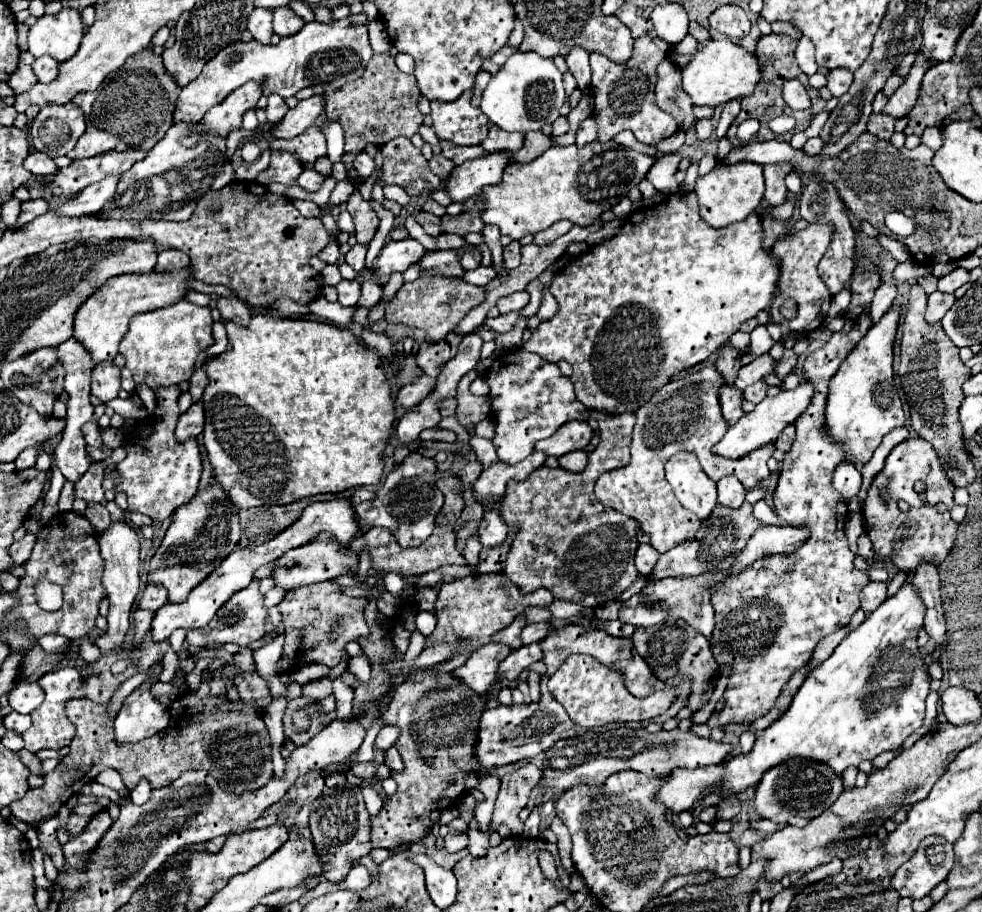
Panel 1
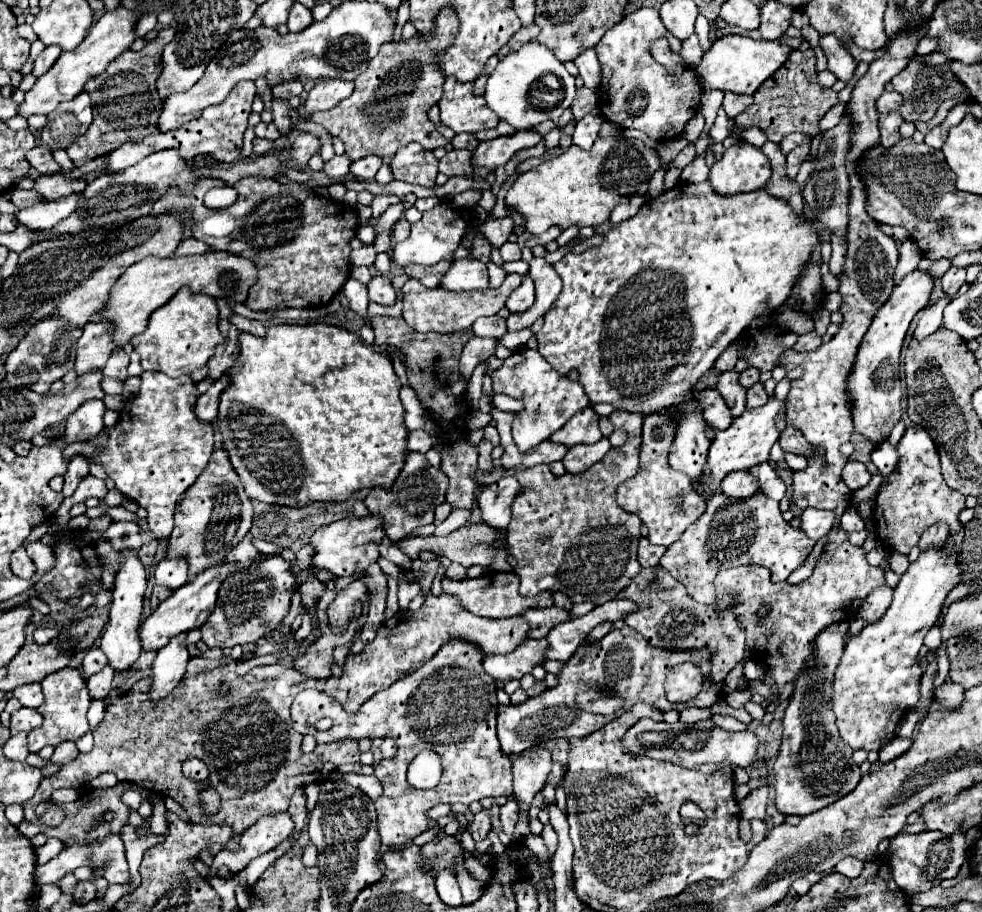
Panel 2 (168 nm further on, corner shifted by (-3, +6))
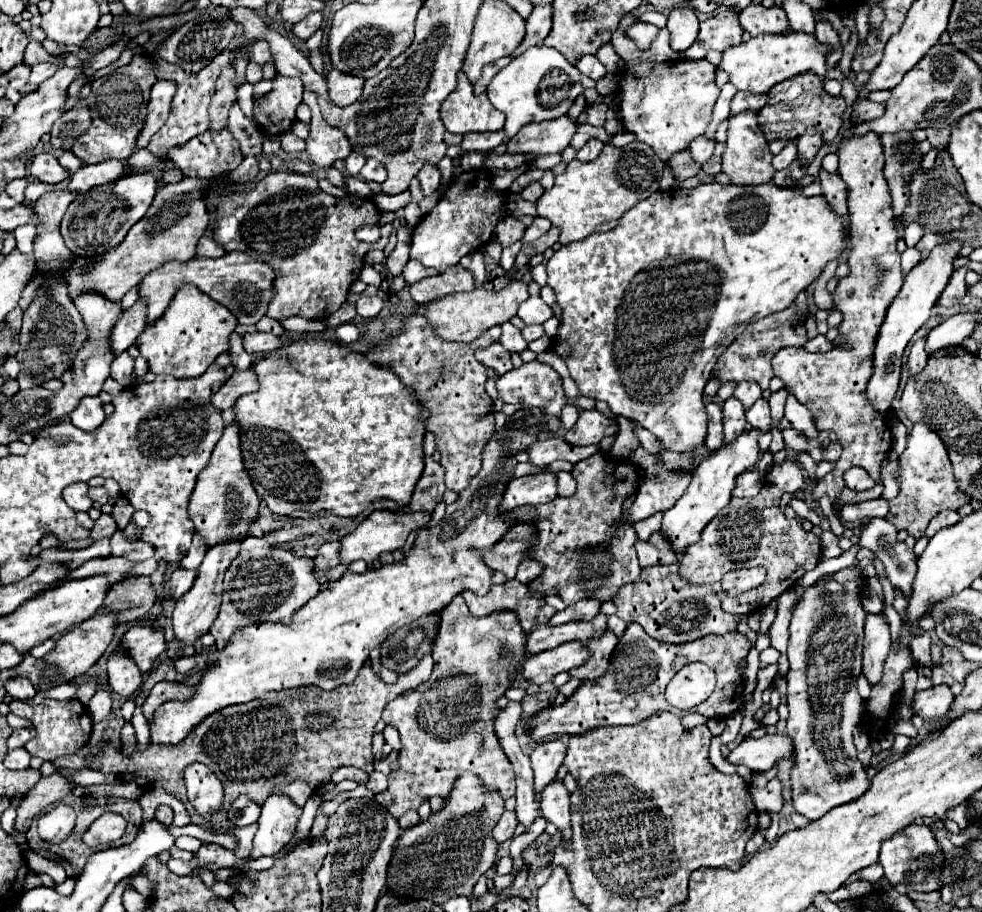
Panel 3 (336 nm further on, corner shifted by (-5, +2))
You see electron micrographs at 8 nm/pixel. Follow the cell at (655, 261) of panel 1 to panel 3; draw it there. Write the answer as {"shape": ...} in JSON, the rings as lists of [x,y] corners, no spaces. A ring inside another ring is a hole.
{"shape":[[[717,182],[699,184],[689,190],[667,190],[649,196],[635,204],[619,224],[609,232],[589,234],[585,240],[561,246],[553,258],[547,262],[547,284],[557,294],[557,304],[561,306],[561,322],[557,328],[557,336],[553,340],[553,352],[563,358],[569,368],[571,378],[575,380],[581,396],[589,396],[595,400],[603,400],[609,404],[615,416],[625,416],[637,420],[643,428],[653,432],[665,450],[671,452],[695,452],[705,444],[707,436],[707,414],[703,404],[703,388],[711,378],[711,370],[717,358],[733,344],[733,340],[747,328],[747,324],[757,322],[769,314],[781,312],[793,304],[799,292],[803,292],[825,268],[829,260],[835,260],[845,248],[843,238],[847,236],[841,218],[833,212],[823,196],[807,198],[795,188],[775,186],[773,182],[761,186],[723,186]]]}

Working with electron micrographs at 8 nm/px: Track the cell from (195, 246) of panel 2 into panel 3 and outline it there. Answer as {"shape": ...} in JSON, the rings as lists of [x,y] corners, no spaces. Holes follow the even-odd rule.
{"shape":[[[203,236],[197,244],[197,254],[195,256],[223,256],[223,254],[225,254],[225,250],[213,238]]]}

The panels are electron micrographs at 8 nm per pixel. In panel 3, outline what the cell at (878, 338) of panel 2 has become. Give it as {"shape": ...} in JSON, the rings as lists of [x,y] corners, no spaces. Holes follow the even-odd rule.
{"shape":[[[957,240],[943,242],[943,244],[935,246],[931,250],[931,254],[925,260],[921,260],[905,276],[905,284],[899,290],[899,296],[891,302],[891,306],[887,310],[887,316],[879,328],[879,336],[875,342],[873,376],[869,378],[869,384],[867,384],[867,398],[873,404],[873,408],[877,408],[879,416],[883,416],[883,418],[887,418],[891,414],[891,402],[895,398],[895,392],[899,386],[899,376],[901,376],[903,350],[905,350],[907,342],[911,340],[911,336],[929,320],[931,308],[935,306],[937,298],[941,296],[943,288],[949,282],[949,276],[953,272],[953,260],[955,260],[959,248],[961,248],[961,242],[957,242]]]}

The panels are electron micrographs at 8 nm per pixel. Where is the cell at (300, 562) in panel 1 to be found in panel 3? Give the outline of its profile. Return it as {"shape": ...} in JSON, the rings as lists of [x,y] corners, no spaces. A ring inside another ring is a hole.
{"shape":[[[375,510],[371,512],[351,534],[343,536],[341,542],[341,550],[339,550],[339,560],[341,564],[351,564],[355,560],[365,560],[367,564],[373,564],[373,560],[377,560],[383,552],[393,552],[393,550],[401,550],[409,532],[413,528],[423,526],[425,522],[429,522],[431,514],[427,512],[389,512],[389,510]]]}

